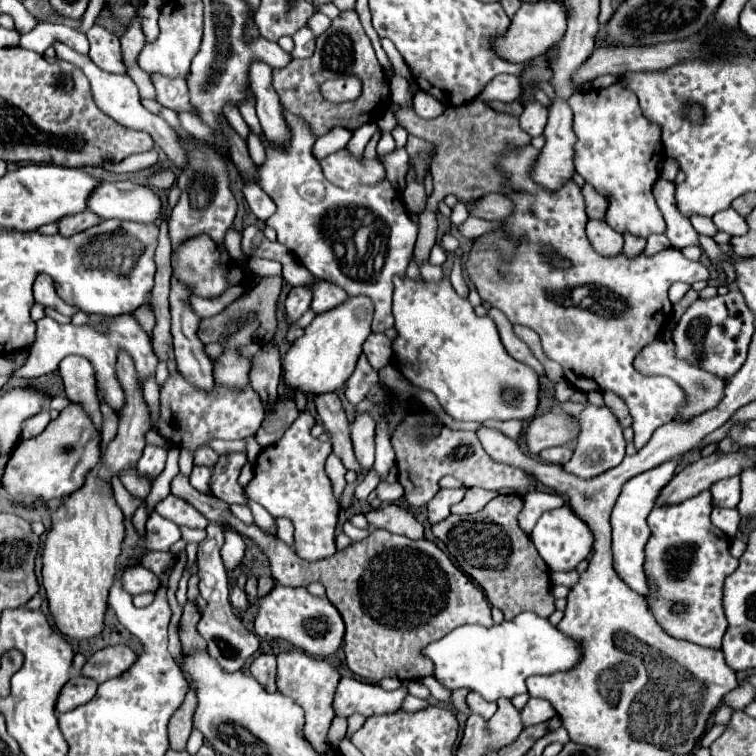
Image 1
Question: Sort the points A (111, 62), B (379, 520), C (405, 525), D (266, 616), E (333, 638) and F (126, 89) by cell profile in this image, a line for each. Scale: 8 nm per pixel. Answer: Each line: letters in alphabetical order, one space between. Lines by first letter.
A
B C
D E
F

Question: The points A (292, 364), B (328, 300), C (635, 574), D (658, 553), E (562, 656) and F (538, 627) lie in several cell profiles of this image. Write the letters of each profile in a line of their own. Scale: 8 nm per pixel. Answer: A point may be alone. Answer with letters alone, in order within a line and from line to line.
A
B
C
D
E F

